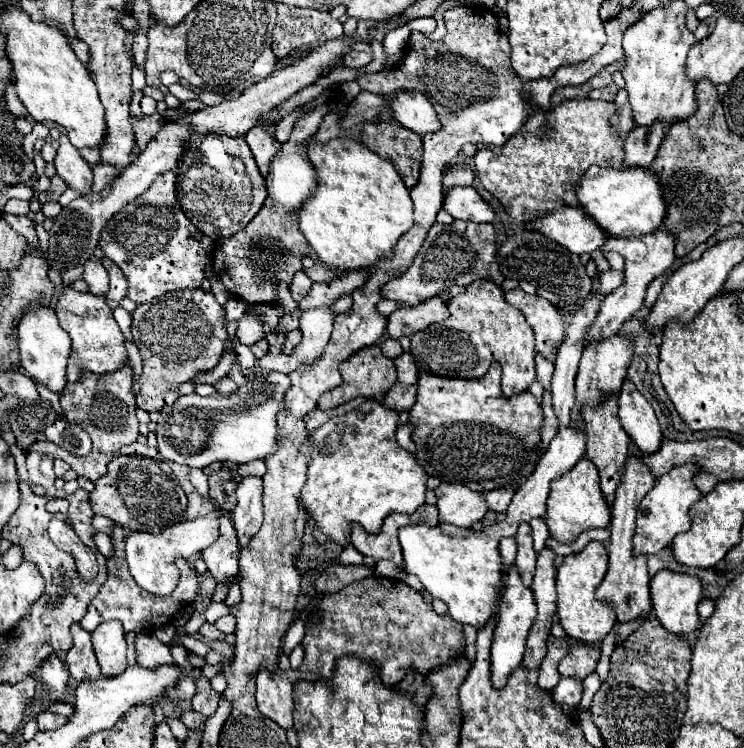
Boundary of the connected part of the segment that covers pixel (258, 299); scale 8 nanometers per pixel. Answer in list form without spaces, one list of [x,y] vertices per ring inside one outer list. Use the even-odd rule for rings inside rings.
[[[322,104],[318,108],[314,108],[312,112],[308,112],[304,118],[300,118],[288,138],[286,144],[282,144],[282,152],[278,152],[278,156],[272,160],[270,166],[270,174],[266,176],[266,186],[268,186],[268,198],[264,202],[264,206],[260,208],[260,212],[252,218],[252,222],[242,228],[240,232],[236,232],[230,238],[224,238],[222,242],[216,240],[216,250],[214,250],[214,274],[218,280],[224,282],[224,286],[228,288],[228,292],[236,298],[242,298],[248,304],[268,304],[272,300],[278,300],[278,292],[276,292],[276,282],[282,280],[286,284],[292,282],[292,276],[302,270],[300,258],[304,254],[308,254],[308,242],[304,240],[302,232],[296,228],[296,212],[302,208],[304,200],[316,190],[316,170],[308,160],[308,152],[304,152],[304,148],[308,146],[308,140],[312,140],[314,132],[318,130],[322,118],[328,114],[328,104]]]

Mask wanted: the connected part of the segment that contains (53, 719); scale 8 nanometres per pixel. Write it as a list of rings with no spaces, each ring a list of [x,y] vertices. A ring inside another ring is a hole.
[[[40,712],[36,716],[36,720],[38,720],[38,728],[44,732],[44,730],[56,730],[56,728],[64,726],[68,718],[60,716],[60,714],[52,714],[52,712]]]

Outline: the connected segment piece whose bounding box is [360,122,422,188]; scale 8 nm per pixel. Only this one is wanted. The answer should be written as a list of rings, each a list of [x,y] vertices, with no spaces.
[[[368,122],[360,138],[366,148],[394,164],[406,188],[416,184],[422,162],[422,138],[416,132],[398,122]]]

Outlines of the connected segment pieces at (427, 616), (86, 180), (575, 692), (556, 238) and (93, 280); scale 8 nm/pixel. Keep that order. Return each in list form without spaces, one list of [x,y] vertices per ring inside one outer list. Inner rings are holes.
[[[376,574],[324,596],[320,602],[320,618],[318,624],[306,624],[306,636],[302,640],[306,656],[298,670],[316,672],[324,680],[332,678],[338,658],[358,656],[362,662],[374,664],[382,684],[392,688],[410,670],[426,676],[432,668],[460,656],[466,644],[462,624],[452,620],[450,614],[438,616],[420,592],[404,582]]]
[[[60,136],[60,148],[54,158],[56,174],[74,190],[80,190],[82,194],[90,194],[92,184],[92,168],[90,164],[80,156],[80,152],[70,144],[68,136]]]
[[[562,678],[558,686],[552,690],[552,702],[556,706],[570,706],[576,708],[582,698],[582,682],[572,678]]]
[[[556,208],[552,214],[544,214],[542,218],[528,222],[526,228],[548,236],[548,240],[568,248],[574,254],[594,252],[608,240],[608,236],[592,224],[580,208]]]
[[[90,258],[84,264],[84,274],[82,274],[84,282],[88,284],[88,290],[96,296],[104,296],[108,292],[108,272],[102,266],[102,262],[98,258]]]

